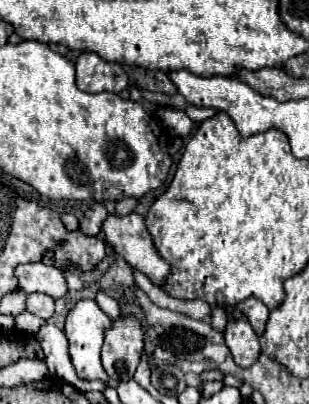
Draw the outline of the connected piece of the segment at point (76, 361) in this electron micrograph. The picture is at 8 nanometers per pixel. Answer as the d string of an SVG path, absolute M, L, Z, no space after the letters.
M82 299L78 301L68 317L66 317L66 327L64 327L64 333L70 341L70 359L72 359L72 365L78 373L80 379L86 379L86 381L94 381L94 379L100 379L104 381L108 387L116 387L114 381L110 381L110 377L106 375L102 363L100 363L100 347L102 347L102 341L104 341L104 331L110 327L110 317L96 305L94 299Z

